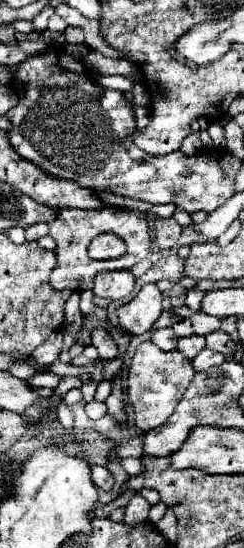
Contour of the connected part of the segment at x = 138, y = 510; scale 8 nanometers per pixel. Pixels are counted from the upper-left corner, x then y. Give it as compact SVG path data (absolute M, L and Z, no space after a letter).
M135 494L135 496L129 500L129 504L127 504L123 522L129 524L129 526L135 526L135 524L139 524L139 522L145 522L147 516L149 516L149 508L151 508L151 504L149 504L141 494Z

